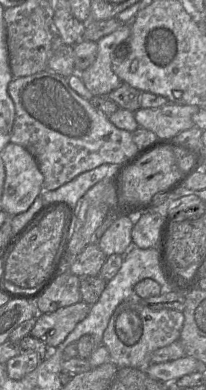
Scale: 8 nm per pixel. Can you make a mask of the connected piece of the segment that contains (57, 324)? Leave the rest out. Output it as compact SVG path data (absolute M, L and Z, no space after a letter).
M79 301L51 313L37 314L30 335L42 341L49 349L56 349L89 311L90 305Z

